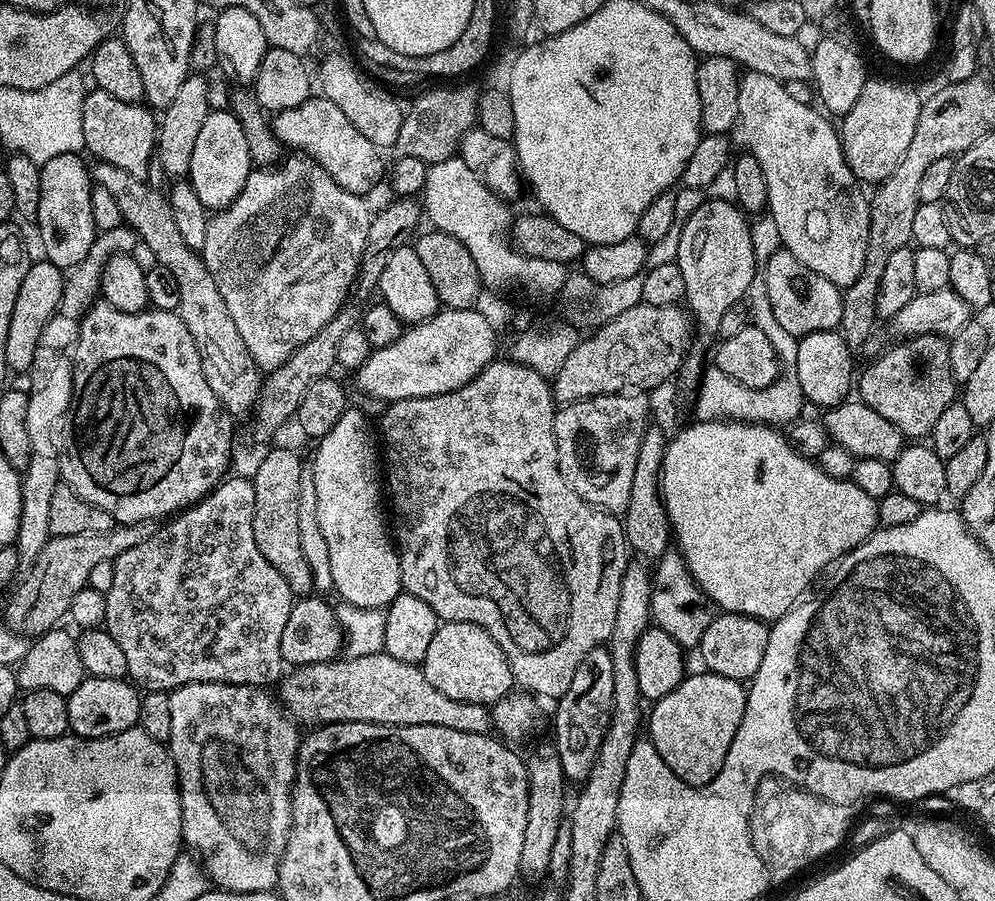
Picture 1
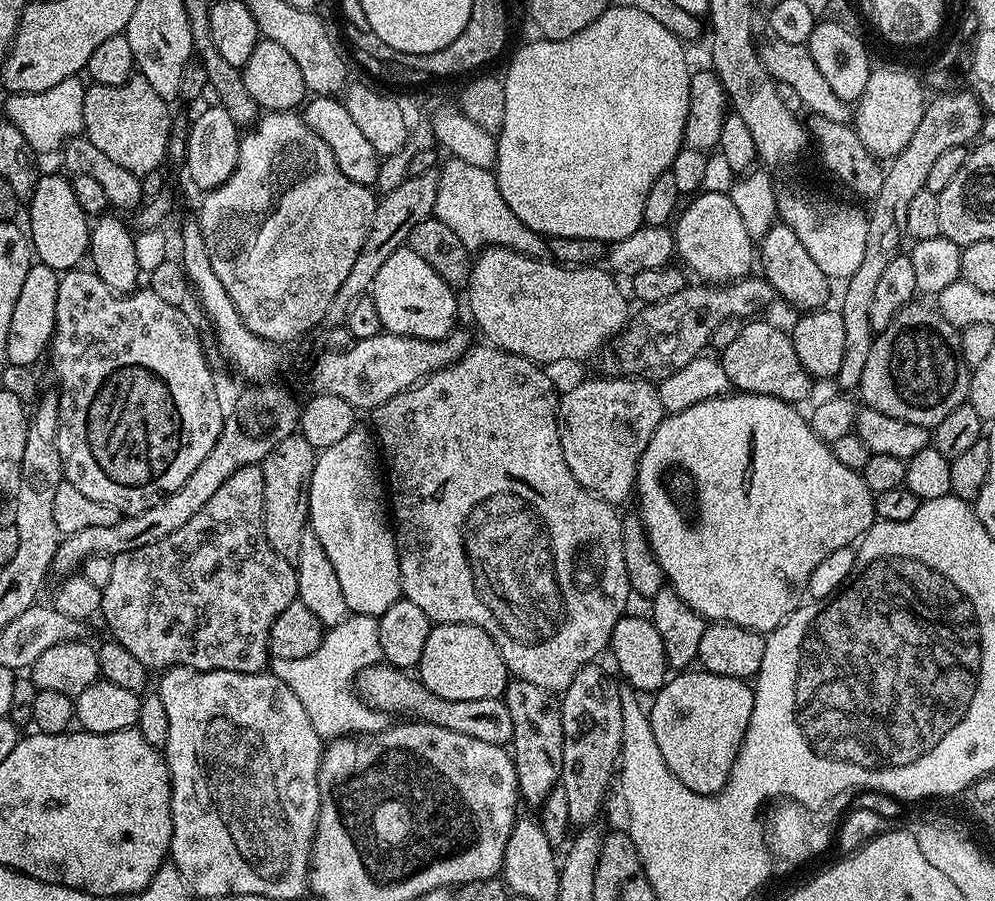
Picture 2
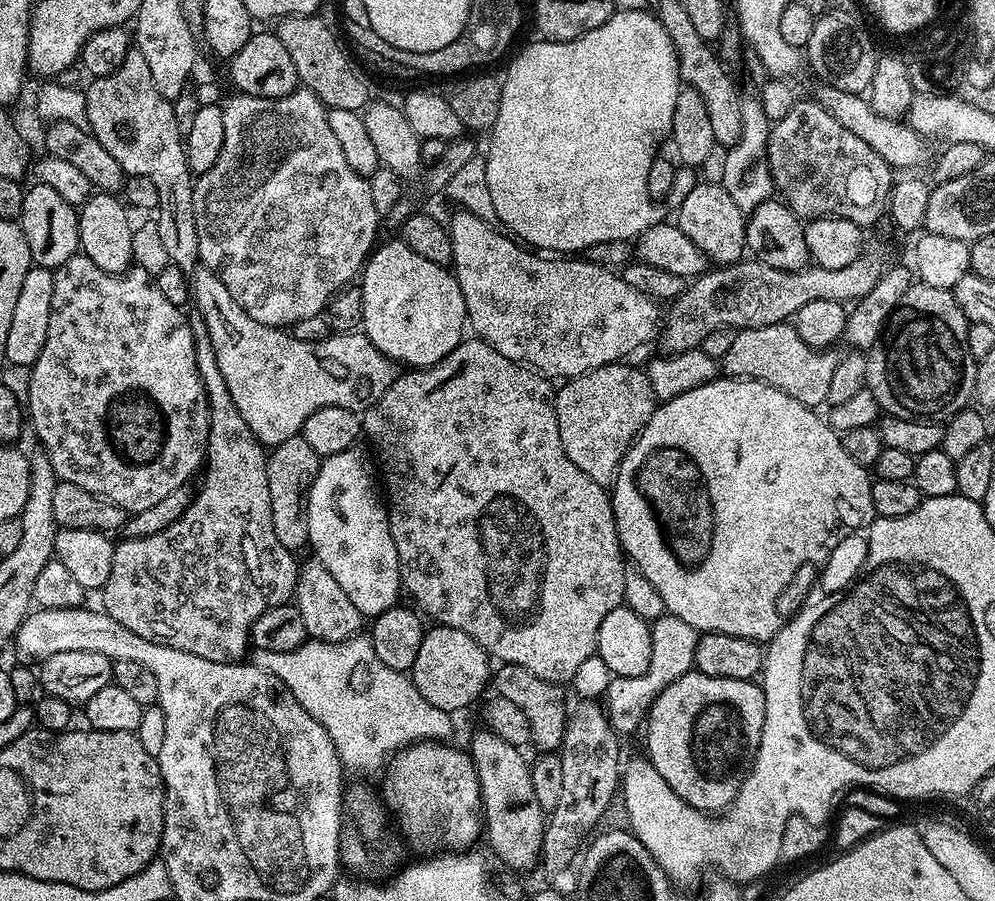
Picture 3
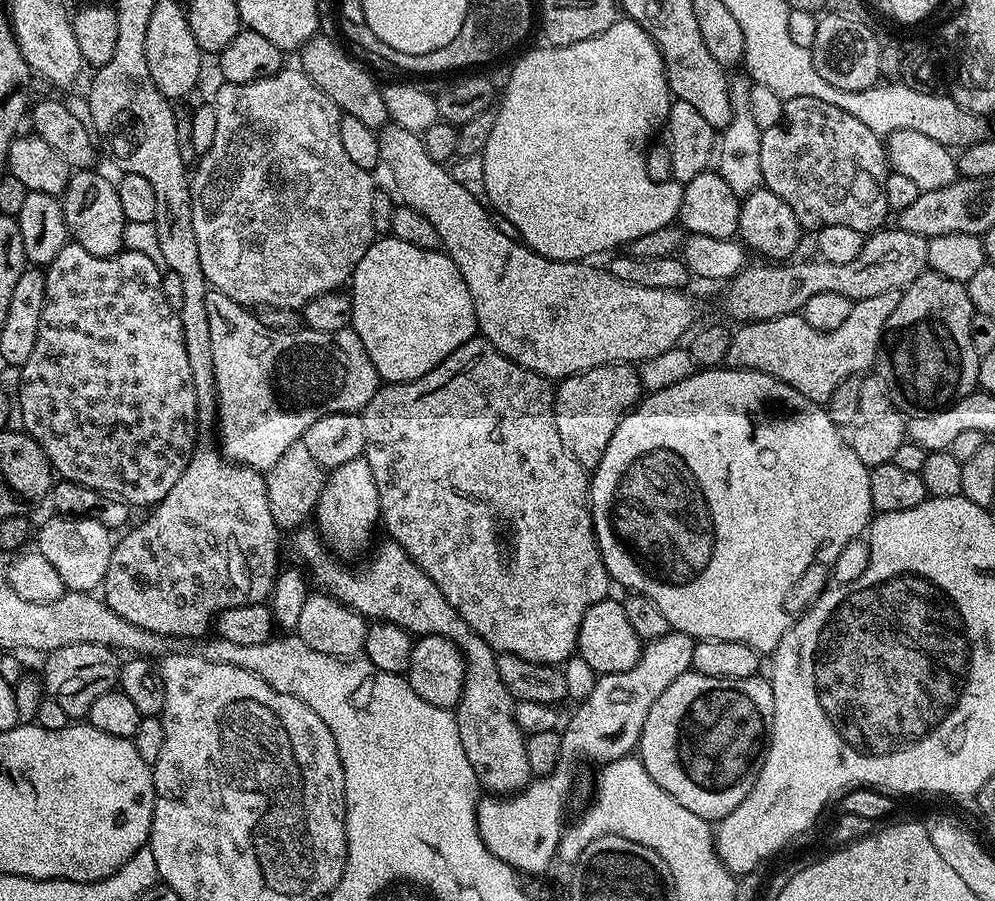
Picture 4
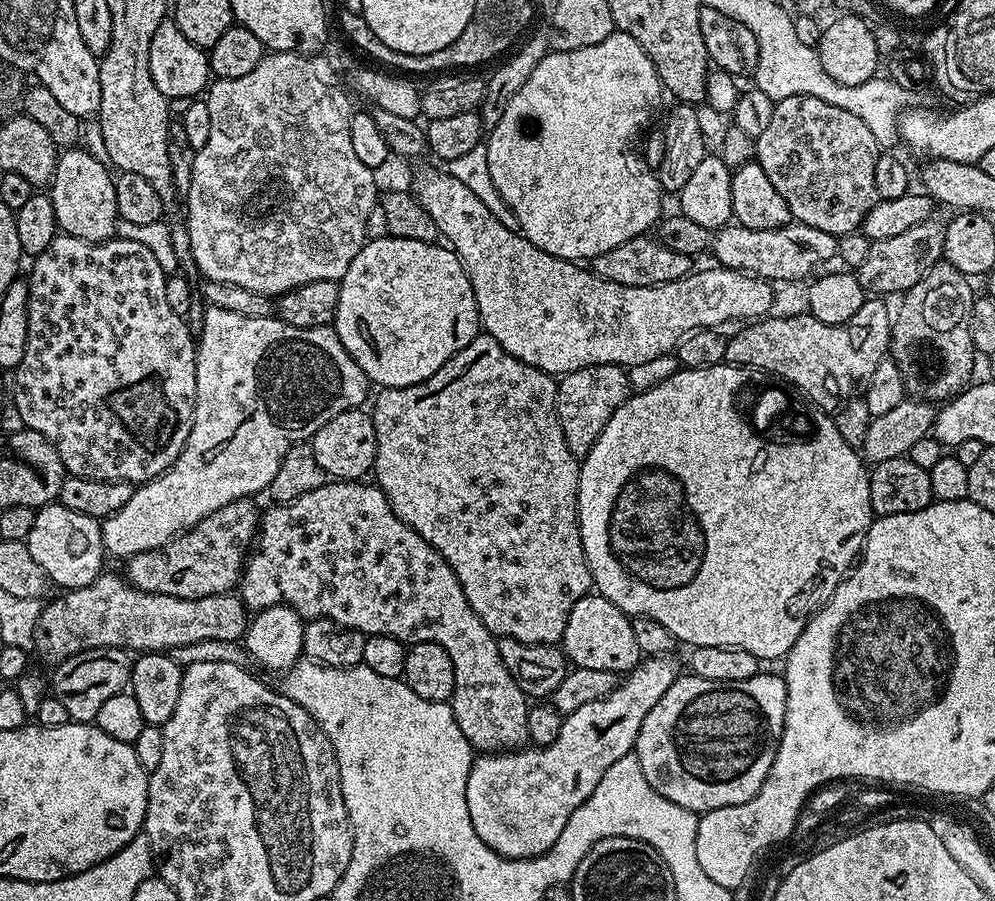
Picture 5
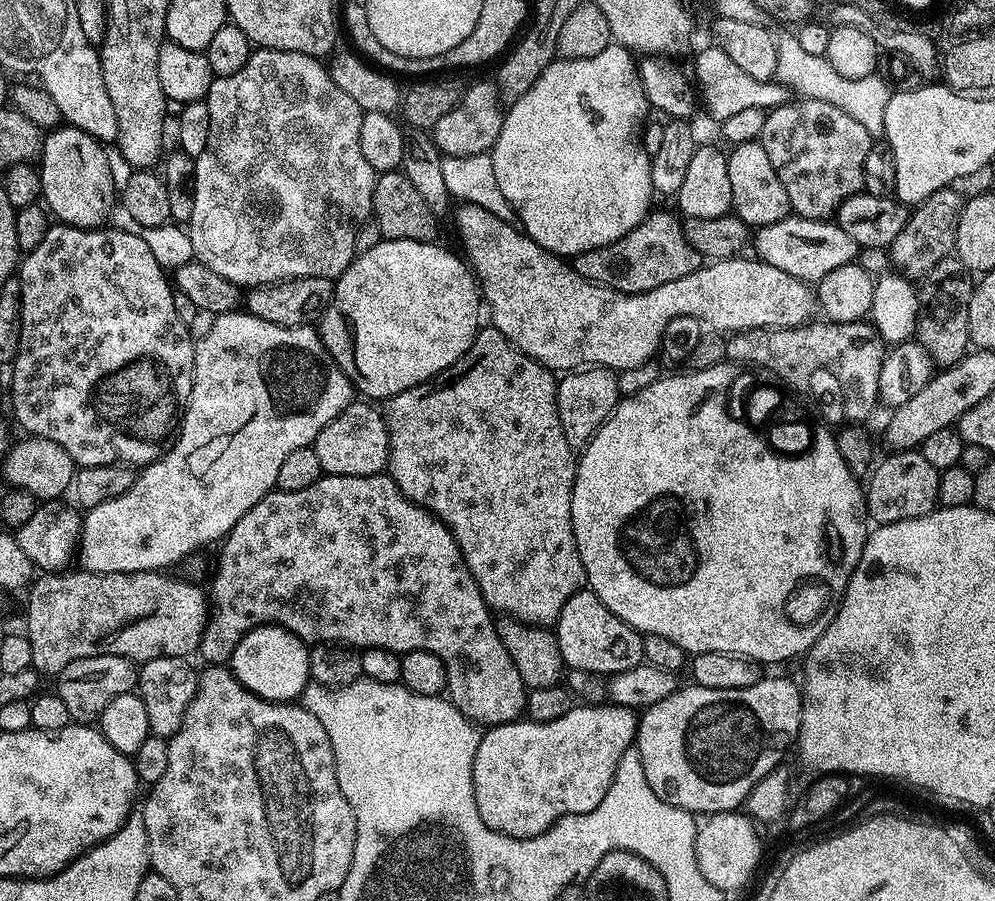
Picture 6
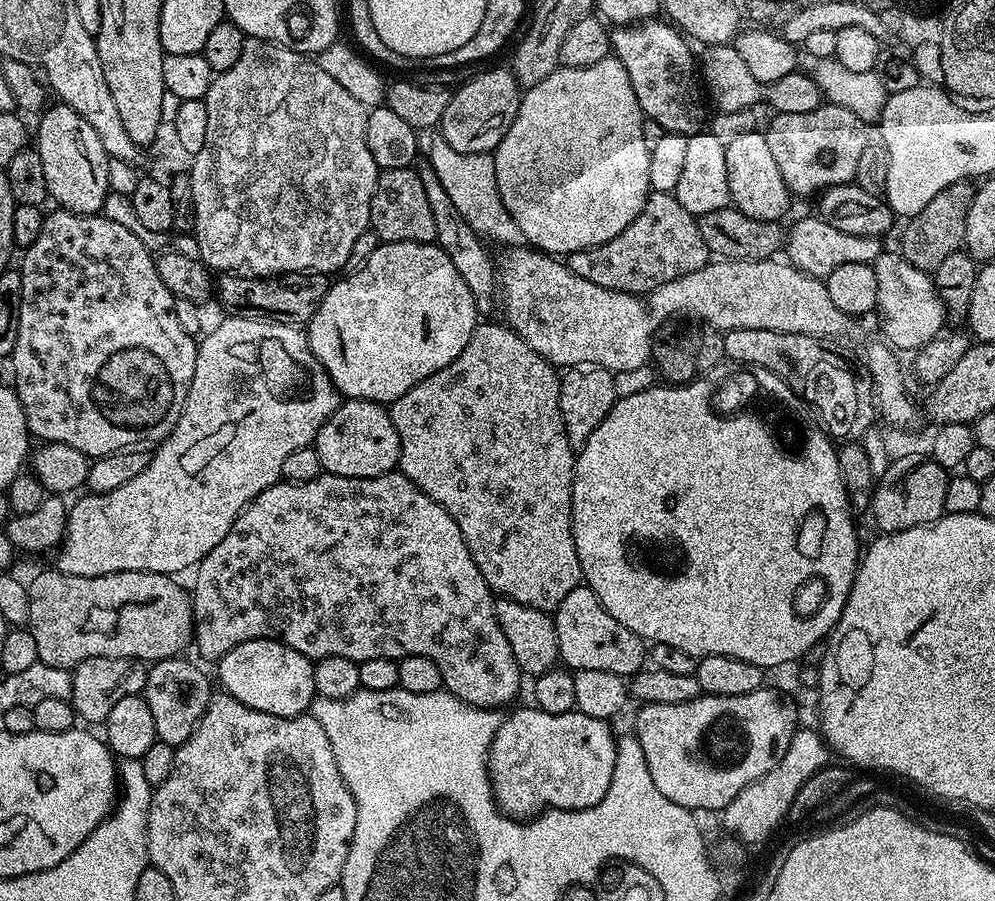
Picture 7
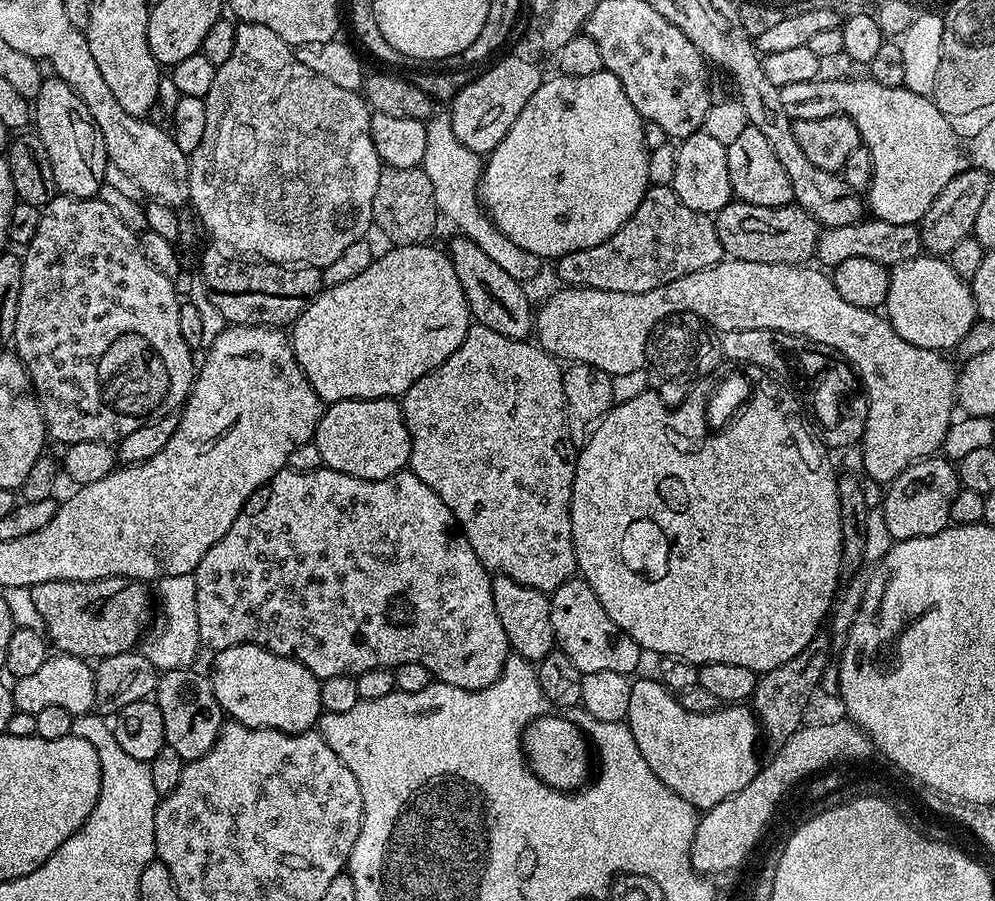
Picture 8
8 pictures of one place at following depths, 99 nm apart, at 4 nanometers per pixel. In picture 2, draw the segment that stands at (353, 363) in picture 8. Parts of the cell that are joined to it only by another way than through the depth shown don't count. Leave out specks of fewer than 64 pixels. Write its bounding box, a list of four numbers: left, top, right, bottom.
[370,246,457,340]

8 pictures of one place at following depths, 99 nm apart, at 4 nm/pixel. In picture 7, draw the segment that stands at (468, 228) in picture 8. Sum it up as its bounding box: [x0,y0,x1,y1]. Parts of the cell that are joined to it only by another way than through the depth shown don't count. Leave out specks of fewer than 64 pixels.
[427,139,525,246]

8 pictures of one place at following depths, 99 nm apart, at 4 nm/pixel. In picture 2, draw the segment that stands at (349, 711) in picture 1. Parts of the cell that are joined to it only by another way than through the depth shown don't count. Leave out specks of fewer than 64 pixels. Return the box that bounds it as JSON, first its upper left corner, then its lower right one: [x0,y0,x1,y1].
[358,662,514,745]

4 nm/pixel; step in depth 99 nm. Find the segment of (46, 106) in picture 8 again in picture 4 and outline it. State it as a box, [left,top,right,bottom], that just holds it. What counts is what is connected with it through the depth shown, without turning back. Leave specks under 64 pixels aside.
[62,170,125,256]

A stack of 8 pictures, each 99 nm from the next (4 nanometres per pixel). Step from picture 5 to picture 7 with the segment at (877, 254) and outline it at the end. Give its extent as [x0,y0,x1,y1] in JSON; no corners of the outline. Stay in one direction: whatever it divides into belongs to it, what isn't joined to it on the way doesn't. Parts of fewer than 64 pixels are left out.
[898,182,973,274]

